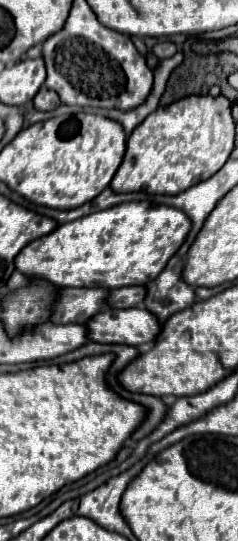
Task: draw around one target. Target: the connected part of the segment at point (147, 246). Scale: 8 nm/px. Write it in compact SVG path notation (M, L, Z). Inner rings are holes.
M124 202L74 222L60 224L52 234L36 238L16 258L24 276L46 280L54 286L122 288L154 280L168 258L182 246L190 230L184 212L152 202Z

